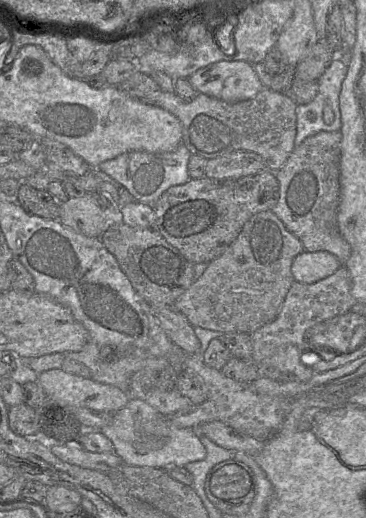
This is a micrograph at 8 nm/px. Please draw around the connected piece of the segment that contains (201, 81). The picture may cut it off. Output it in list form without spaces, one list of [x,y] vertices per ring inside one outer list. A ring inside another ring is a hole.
[[[219,61],[197,70],[189,77],[201,94],[236,103],[254,98],[263,88],[252,64],[245,61]]]

